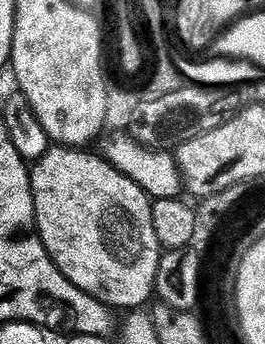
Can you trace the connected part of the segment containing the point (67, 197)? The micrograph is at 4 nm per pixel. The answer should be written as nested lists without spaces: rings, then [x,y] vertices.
[[[65,136],[53,143],[52,148],[46,150],[40,159],[41,167],[41,204],[45,215],[45,228],[49,234],[50,241],[53,242],[54,249],[57,250],[67,272],[75,281],[83,287],[85,291],[106,307],[126,306],[135,308],[136,306],[148,306],[157,298],[159,288],[159,272],[163,268],[163,260],[166,256],[165,245],[163,244],[163,232],[159,232],[159,208],[161,198],[149,184],[144,182],[138,174],[133,174],[125,167],[124,162],[115,161],[110,154],[103,152],[100,145],[84,142],[86,139],[81,136]]]

